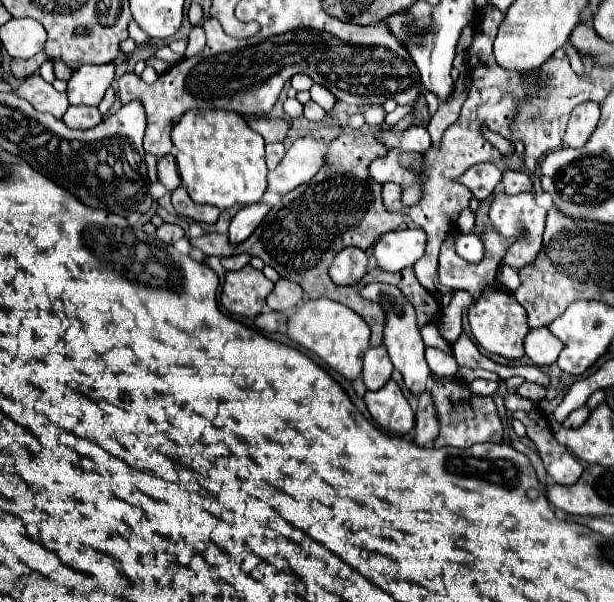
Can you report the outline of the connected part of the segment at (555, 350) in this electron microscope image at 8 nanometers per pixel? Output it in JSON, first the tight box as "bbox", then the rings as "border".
{"bbox":[524,327,562,367],"border":[[[540,327],[540,329],[532,329],[526,335],[524,349],[526,349],[526,355],[534,361],[534,365],[544,367],[544,365],[556,363],[562,351],[562,343],[546,327]]]}

